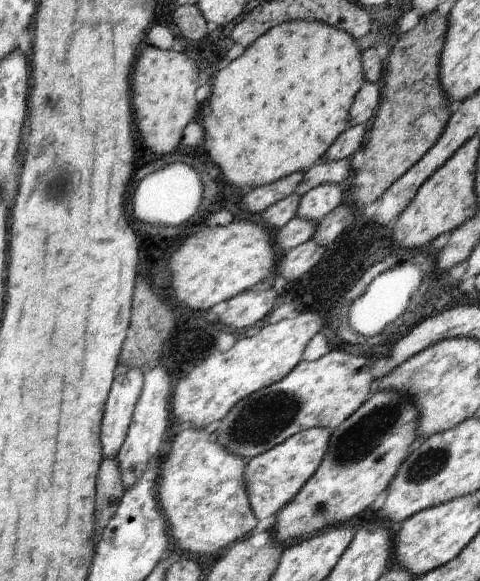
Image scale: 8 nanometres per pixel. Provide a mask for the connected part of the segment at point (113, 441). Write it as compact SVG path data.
M120 365L112 383L102 420L102 454L104 459L115 459L126 438L132 415L144 386L144 372Z

